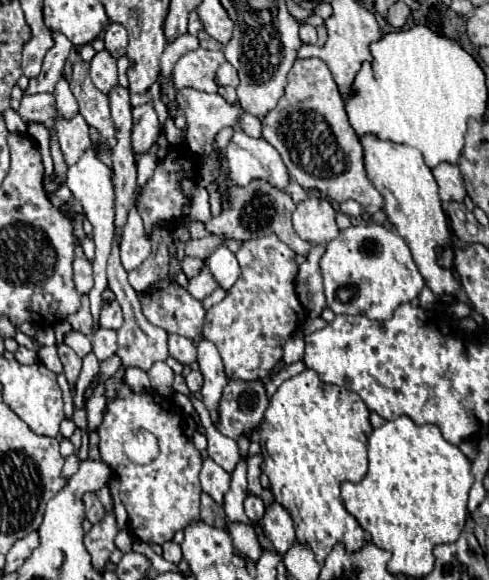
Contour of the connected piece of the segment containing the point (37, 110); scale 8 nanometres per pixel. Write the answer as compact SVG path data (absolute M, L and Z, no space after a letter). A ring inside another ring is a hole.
M39 93L39 95L23 95L19 115L31 123L31 121L41 121L49 123L57 117L57 107L55 107L55 95L53 93Z

